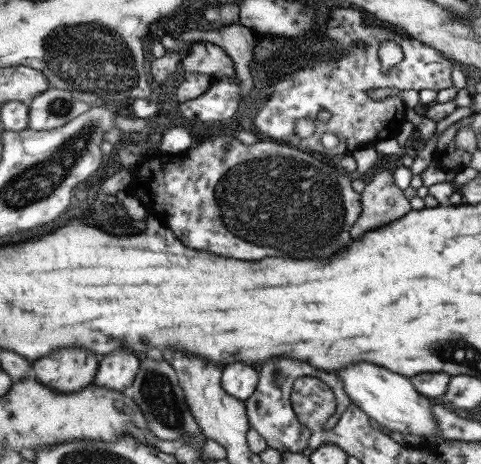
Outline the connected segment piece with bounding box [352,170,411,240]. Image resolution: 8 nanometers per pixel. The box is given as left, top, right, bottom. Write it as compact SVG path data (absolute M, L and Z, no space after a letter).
M384 170L376 174L362 192L363 214L360 218L364 220L360 220L356 228L352 228L352 238L360 240L364 232L376 230L408 214L411 204L402 191L395 184L394 176L390 172Z

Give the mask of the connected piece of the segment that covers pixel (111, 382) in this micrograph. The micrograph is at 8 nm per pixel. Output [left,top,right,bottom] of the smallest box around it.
[95,352,141,391]

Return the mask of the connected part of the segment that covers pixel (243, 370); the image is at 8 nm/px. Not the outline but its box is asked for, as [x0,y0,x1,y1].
[223,362,260,401]

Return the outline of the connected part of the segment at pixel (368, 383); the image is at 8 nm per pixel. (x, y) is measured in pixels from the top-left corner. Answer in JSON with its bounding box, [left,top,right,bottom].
[336,362,438,444]

